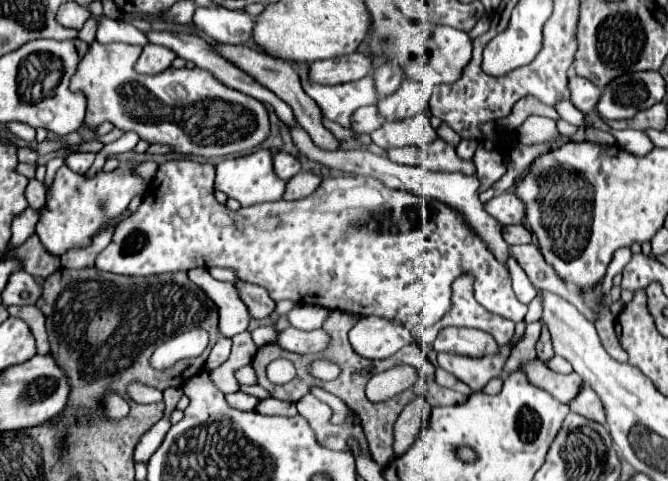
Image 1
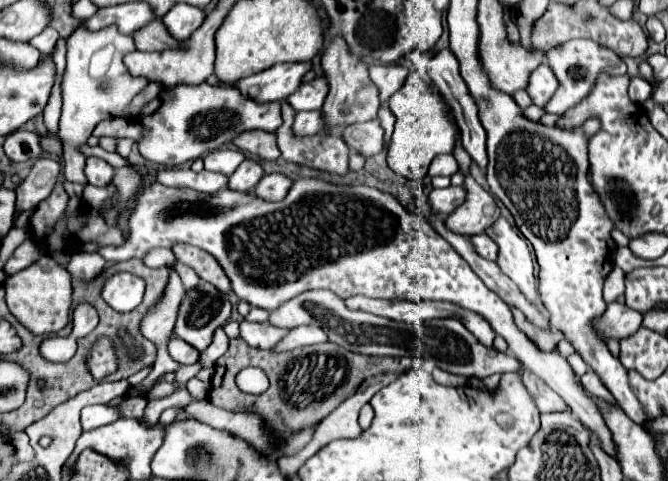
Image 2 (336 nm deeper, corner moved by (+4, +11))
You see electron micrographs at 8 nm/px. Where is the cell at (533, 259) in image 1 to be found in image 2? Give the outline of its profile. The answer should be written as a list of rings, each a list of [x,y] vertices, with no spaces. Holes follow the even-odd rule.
[[[479,234],[479,236],[471,236],[471,242],[473,242],[475,250],[477,250],[483,258],[487,258],[487,260],[497,260],[497,256],[499,256],[499,246],[497,246],[497,242],[495,242],[493,238],[489,238],[487,234]]]

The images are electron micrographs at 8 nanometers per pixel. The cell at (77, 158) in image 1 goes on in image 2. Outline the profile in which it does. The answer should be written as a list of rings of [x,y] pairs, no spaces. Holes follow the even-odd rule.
[[[89,156],[87,164],[85,164],[85,176],[87,176],[89,184],[93,184],[93,186],[105,186],[113,178],[113,168],[105,160]]]

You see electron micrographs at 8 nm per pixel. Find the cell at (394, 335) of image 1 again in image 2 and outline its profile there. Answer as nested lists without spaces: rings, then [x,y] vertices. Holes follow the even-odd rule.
[[[309,290],[287,304],[281,304],[277,310],[269,314],[269,322],[279,328],[297,328],[301,324],[313,324],[327,332],[329,340],[349,352],[365,354],[365,356],[415,356],[421,360],[433,360],[437,368],[447,370],[451,374],[463,374],[467,378],[475,376],[479,380],[499,372],[519,372],[521,362],[509,354],[499,352],[495,348],[483,346],[457,318],[435,318],[423,324],[405,324],[389,318],[381,318],[367,312],[351,312],[345,308],[343,300],[329,290]]]

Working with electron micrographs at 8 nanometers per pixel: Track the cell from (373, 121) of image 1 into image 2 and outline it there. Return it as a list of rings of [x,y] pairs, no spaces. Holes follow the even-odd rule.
[[[321,110],[315,112],[297,112],[295,116],[295,124],[293,124],[293,132],[297,136],[309,136],[309,134],[319,134],[323,130],[327,130],[327,122]]]

